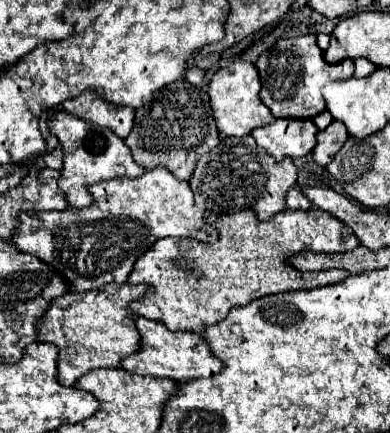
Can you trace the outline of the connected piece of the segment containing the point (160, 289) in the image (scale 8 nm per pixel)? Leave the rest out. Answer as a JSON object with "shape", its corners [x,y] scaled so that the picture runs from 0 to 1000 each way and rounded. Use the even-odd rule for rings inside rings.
{"shape":[[[628,483],[577,497],[577,533],[562,533],[556,561],[515,561],[485,547],[408,552],[351,598],[346,621],[331,635],[331,654],[382,658],[382,677],[341,700],[341,718],[423,746],[438,764],[464,760],[515,769],[531,751],[577,737],[587,714],[633,704],[664,686],[859,658],[895,635],[879,635],[874,621],[777,630],[736,607],[736,589],[777,580],[874,584],[905,577],[921,554],[908,538],[892,545],[885,531],[879,513],[828,483],[736,483],[690,510],[664,510],[649,483]]]}

